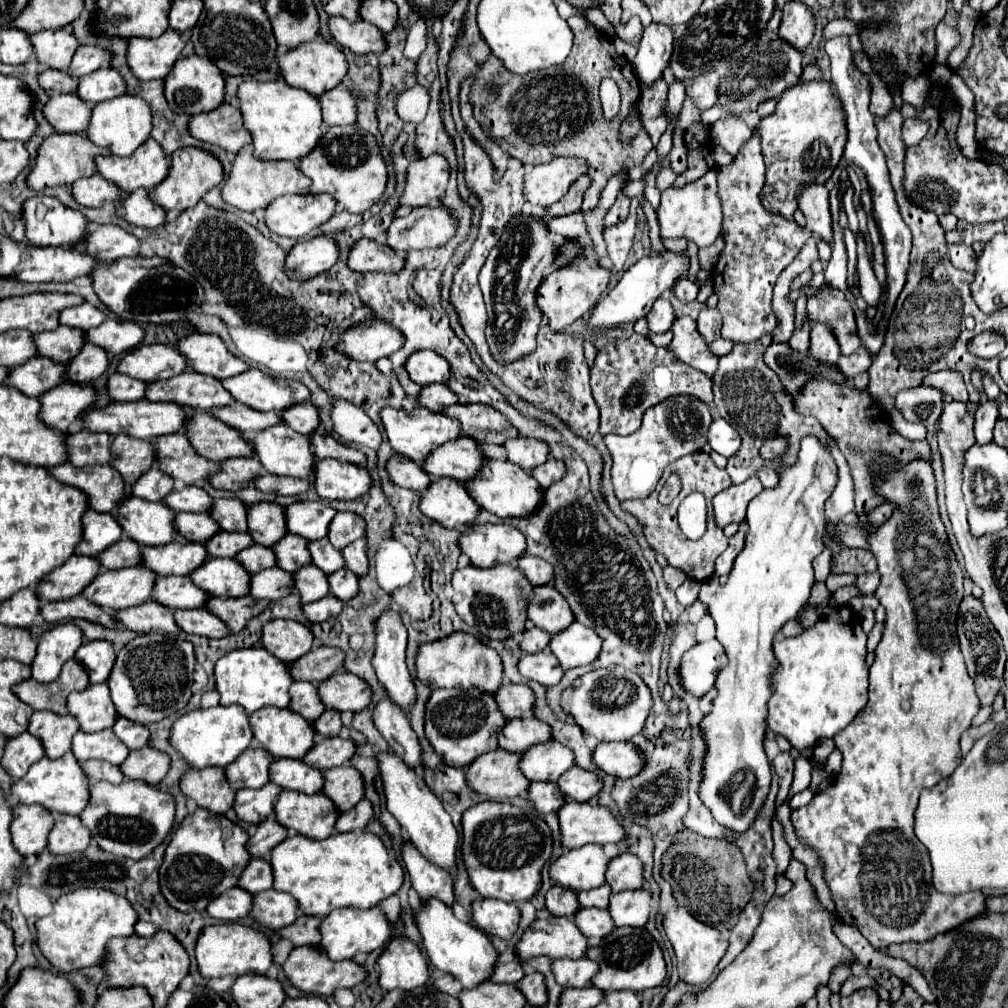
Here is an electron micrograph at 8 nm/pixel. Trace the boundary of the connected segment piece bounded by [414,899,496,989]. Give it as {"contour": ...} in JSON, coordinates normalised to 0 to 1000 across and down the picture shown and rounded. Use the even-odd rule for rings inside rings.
{"contour":[[[425,892],[417,896],[417,902],[411,904],[413,920],[419,928],[419,936],[425,947],[425,953],[446,967],[450,967],[460,981],[468,981],[476,977],[478,973],[486,971],[490,955],[492,955],[492,943],[484,932],[484,928],[476,922],[472,922],[466,916],[458,916],[452,912],[448,902],[438,896],[437,892]]]}

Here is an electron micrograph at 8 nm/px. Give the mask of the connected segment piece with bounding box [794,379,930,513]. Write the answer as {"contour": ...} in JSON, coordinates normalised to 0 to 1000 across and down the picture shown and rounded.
{"contour":[[[804,376],[804,380],[800,380],[800,384],[796,384],[796,388],[788,394],[788,406],[794,412],[810,414],[815,420],[815,424],[819,426],[819,430],[823,434],[827,434],[831,445],[839,453],[843,471],[847,475],[847,487],[849,487],[849,493],[847,493],[849,505],[847,507],[849,509],[859,509],[877,499],[875,495],[871,495],[871,491],[867,489],[867,483],[865,483],[865,471],[869,469],[871,461],[875,461],[877,457],[881,459],[881,455],[885,455],[885,453],[891,453],[897,459],[905,457],[907,453],[923,455],[923,441],[919,438],[901,438],[897,434],[893,434],[883,424],[881,414],[865,398],[861,388],[851,390],[843,382],[823,380],[823,376]]]}

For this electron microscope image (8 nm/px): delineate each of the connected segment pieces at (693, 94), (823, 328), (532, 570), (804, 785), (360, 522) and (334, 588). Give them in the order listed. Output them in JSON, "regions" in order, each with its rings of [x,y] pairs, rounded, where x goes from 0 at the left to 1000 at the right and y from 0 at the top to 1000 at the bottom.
{"regions":[[[[702,72],[702,74],[694,74],[692,78],[687,80],[687,84],[683,84],[681,94],[688,100],[688,104],[694,110],[704,108],[710,102],[710,98],[712,98],[712,94],[710,94],[712,80],[714,80],[714,76],[710,72]]],[[[810,320],[804,326],[804,352],[808,352],[815,360],[829,360],[833,354],[831,340],[821,322]]],[[[518,551],[518,555],[514,555],[512,561],[522,570],[522,574],[526,574],[526,578],[530,582],[548,576],[548,563],[540,555],[534,555],[528,551]]],[[[794,751],[790,755],[790,763],[788,763],[788,773],[786,773],[786,779],[784,779],[784,787],[782,787],[782,793],[798,783],[802,783],[804,779],[804,769],[806,769],[806,759],[802,753]]],[[[335,507],[327,519],[327,527],[325,527],[325,537],[333,543],[339,545],[345,539],[349,539],[351,535],[359,535],[361,533],[361,515],[357,515],[353,509],[339,509]]],[[[337,564],[337,566],[327,568],[325,582],[327,582],[327,588],[331,592],[343,596],[355,588],[355,572],[345,564]]]]}

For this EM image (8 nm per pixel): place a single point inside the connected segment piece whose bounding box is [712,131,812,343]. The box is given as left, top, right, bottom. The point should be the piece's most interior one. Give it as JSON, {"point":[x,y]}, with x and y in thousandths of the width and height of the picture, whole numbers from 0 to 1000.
{"point":[751,243]}

